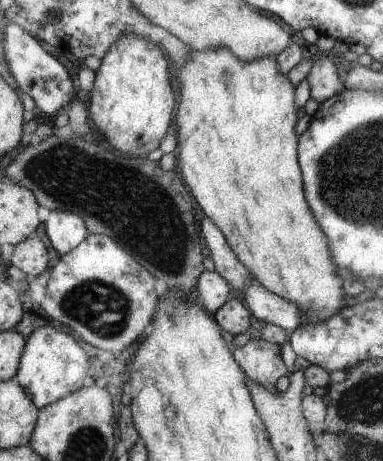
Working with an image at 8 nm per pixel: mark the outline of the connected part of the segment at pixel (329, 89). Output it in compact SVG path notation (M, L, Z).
M326 54L312 63L309 73L306 75L309 87L309 97L318 104L331 99L343 89L343 83L337 77L335 65L329 61Z

